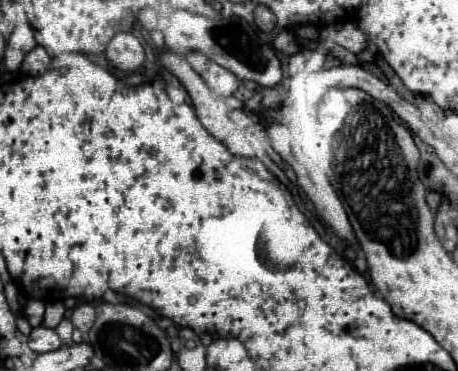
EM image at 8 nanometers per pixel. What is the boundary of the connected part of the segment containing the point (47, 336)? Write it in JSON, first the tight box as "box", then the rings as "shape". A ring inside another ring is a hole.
{"box":[28,327,64,353],"shape":[[[34,327],[34,331],[28,337],[28,347],[36,353],[48,353],[64,347],[64,341],[58,337],[54,329],[48,327]]]}

